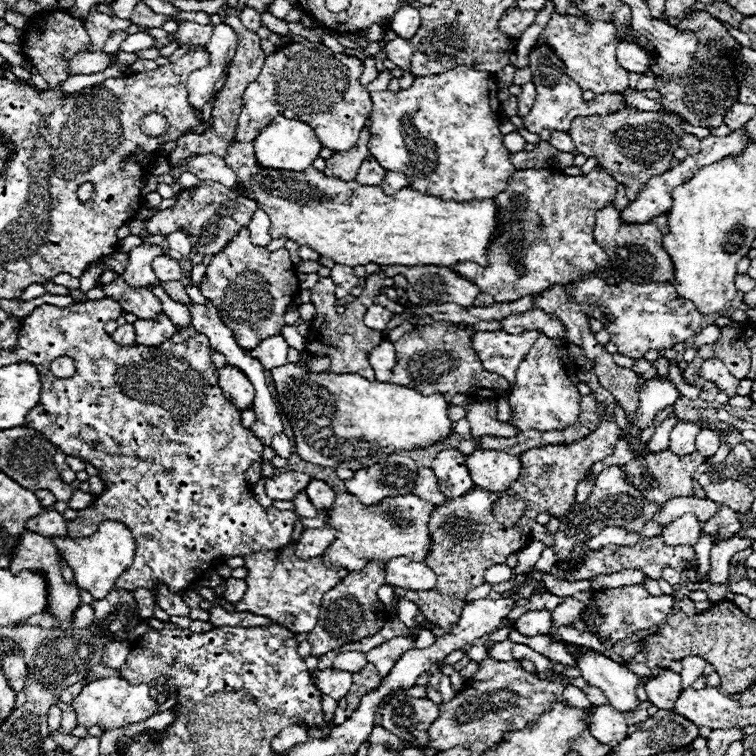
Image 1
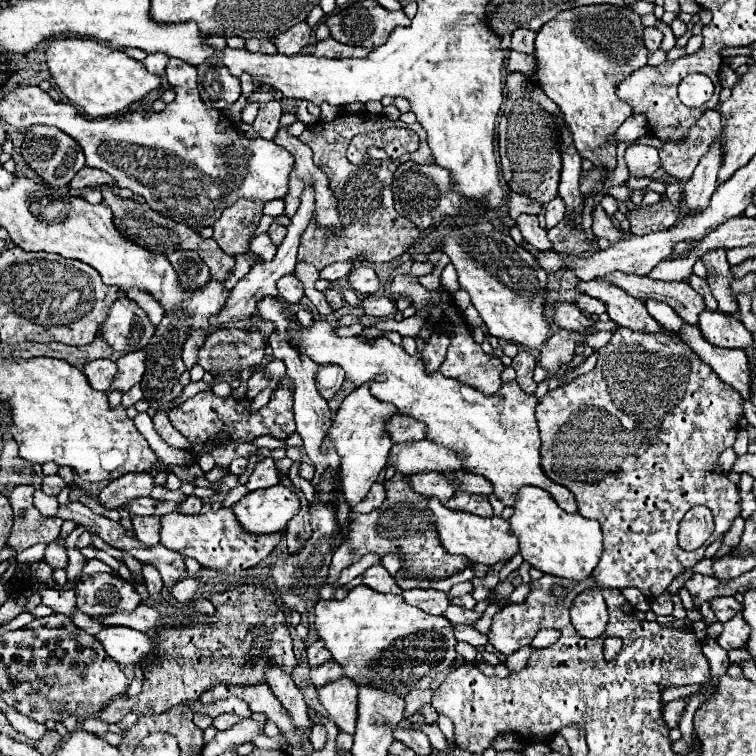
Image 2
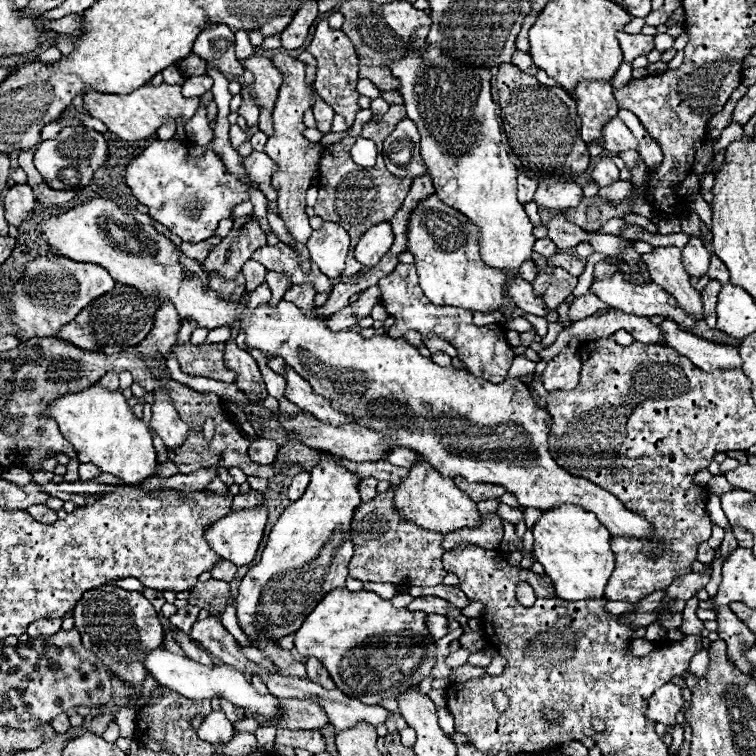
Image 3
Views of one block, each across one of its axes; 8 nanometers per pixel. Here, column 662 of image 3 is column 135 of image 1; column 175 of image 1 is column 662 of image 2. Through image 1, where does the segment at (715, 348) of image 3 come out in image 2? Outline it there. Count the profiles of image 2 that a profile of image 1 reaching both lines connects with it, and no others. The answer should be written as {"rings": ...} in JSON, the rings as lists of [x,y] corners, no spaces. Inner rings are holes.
{"rings":[[[578,282],[576,286],[580,292],[598,298],[606,304],[606,312],[612,322],[618,326],[632,328],[636,332],[666,332],[670,334],[662,324],[658,324],[646,310],[642,300],[636,300],[634,296],[628,296],[622,288],[616,288],[606,282]]]}

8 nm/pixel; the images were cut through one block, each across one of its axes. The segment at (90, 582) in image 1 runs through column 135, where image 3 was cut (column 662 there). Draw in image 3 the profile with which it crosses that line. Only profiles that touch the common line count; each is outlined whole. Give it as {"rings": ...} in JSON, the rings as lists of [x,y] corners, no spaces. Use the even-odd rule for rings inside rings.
{"rings":[[[96,198],[88,204],[76,206],[60,216],[52,216],[40,226],[42,236],[48,244],[58,250],[60,254],[76,260],[76,262],[90,262],[100,264],[102,268],[110,270],[116,282],[134,286],[146,294],[158,296],[158,306],[170,300],[180,318],[194,318],[198,326],[214,330],[218,326],[234,326],[246,334],[246,346],[258,348],[264,356],[282,356],[288,366],[292,366],[304,380],[308,380],[316,394],[324,396],[332,408],[354,416],[356,422],[364,428],[372,428],[392,440],[396,446],[412,448],[414,452],[422,454],[442,476],[454,478],[464,476],[468,482],[488,482],[506,486],[510,494],[516,494],[518,504],[522,508],[540,508],[552,510],[560,504],[576,504],[582,506],[586,512],[594,512],[598,520],[610,530],[612,536],[628,536],[640,538],[646,542],[656,542],[660,550],[664,544],[656,540],[654,526],[640,514],[630,512],[614,494],[598,488],[594,482],[586,478],[576,478],[564,472],[550,456],[548,450],[548,412],[538,408],[530,396],[528,384],[520,382],[518,378],[506,378],[500,384],[492,384],[484,378],[476,378],[466,370],[456,370],[454,366],[438,366],[430,358],[422,356],[416,346],[408,344],[404,338],[390,338],[390,336],[372,336],[362,338],[352,330],[344,332],[330,332],[324,320],[312,318],[312,312],[304,312],[296,308],[292,302],[280,302],[276,308],[268,304],[248,310],[248,294],[242,296],[240,302],[222,300],[216,296],[214,290],[202,290],[202,280],[192,278],[188,272],[182,270],[178,262],[178,254],[172,242],[162,236],[154,226],[140,224],[132,216],[124,214],[112,200]]]}

